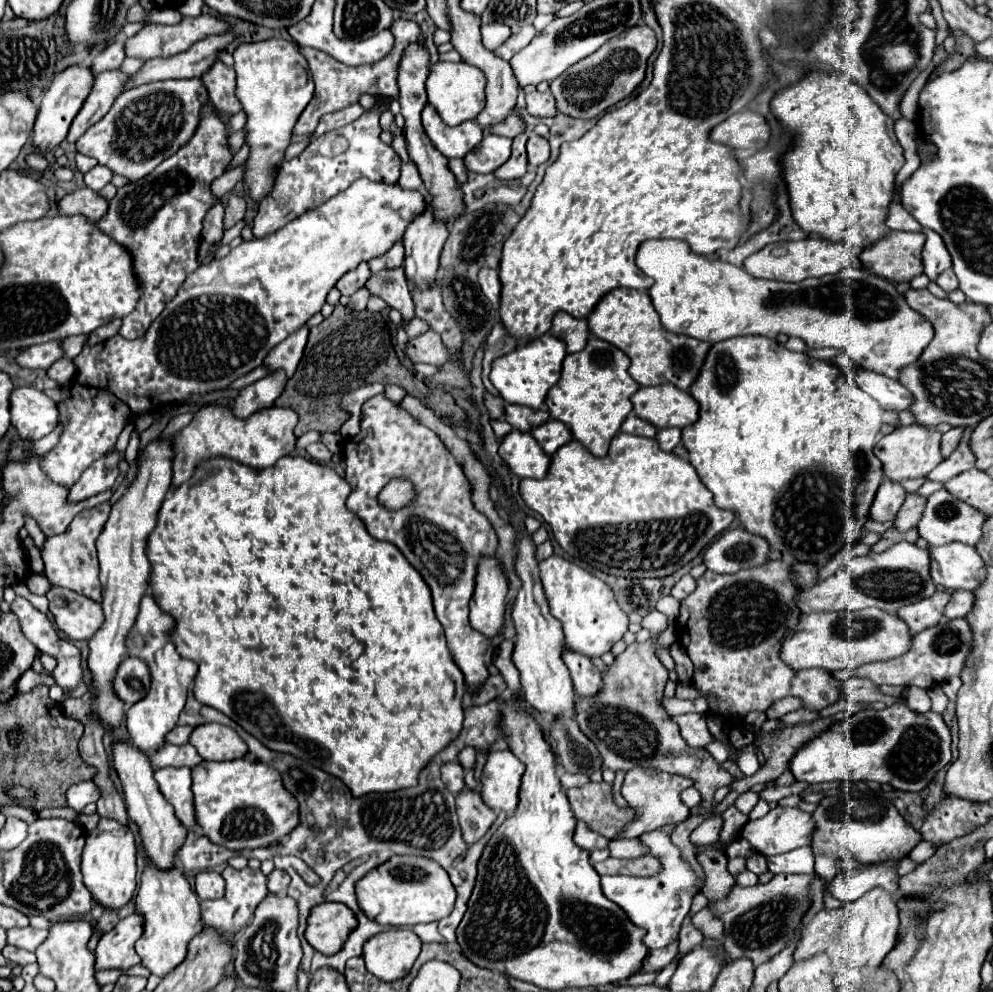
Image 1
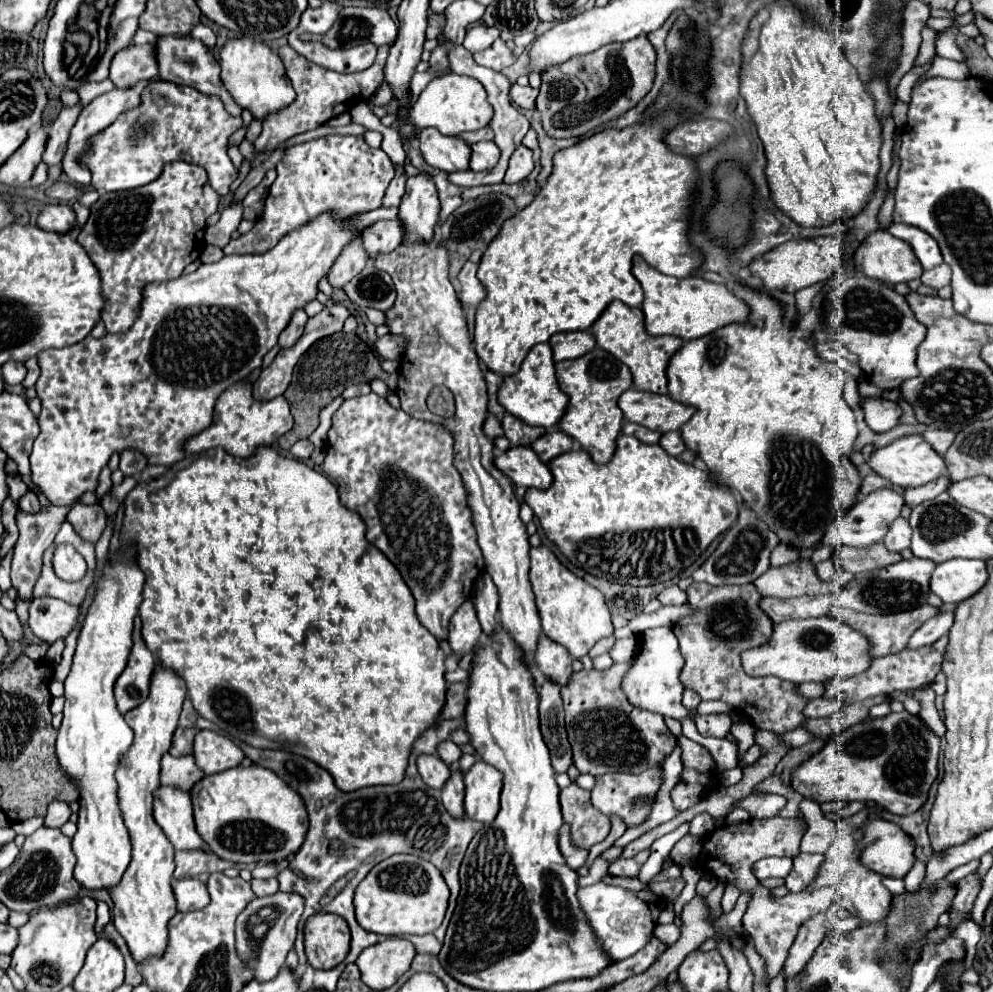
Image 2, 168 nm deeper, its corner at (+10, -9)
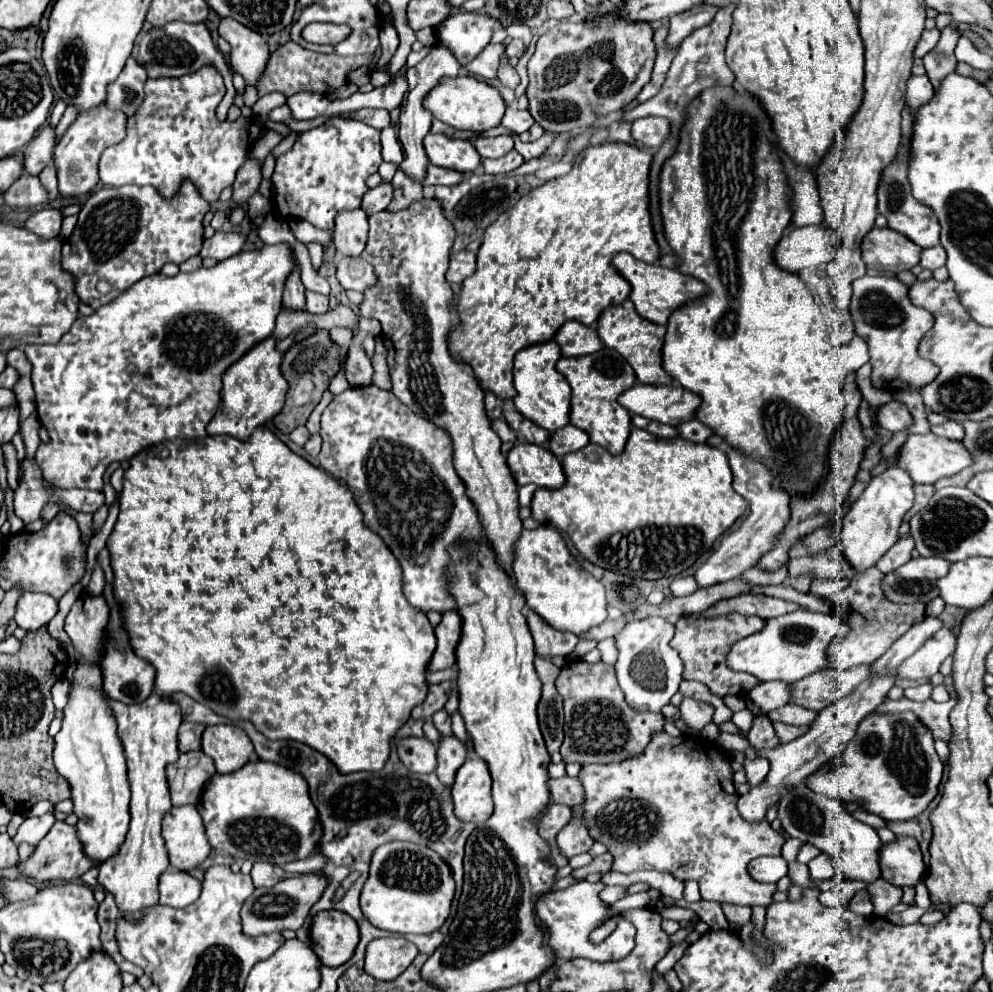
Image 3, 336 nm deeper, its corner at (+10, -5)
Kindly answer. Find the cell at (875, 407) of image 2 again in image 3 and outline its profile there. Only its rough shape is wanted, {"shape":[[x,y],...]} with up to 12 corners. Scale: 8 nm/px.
{"shape":[[889,401],[877,409],[879,427],[895,433],[911,425],[903,403]]}

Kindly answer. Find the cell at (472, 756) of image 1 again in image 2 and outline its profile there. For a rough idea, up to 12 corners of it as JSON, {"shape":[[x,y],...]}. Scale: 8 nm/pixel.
{"shape":[[451,739],[437,745],[447,765],[459,761],[461,749]]}

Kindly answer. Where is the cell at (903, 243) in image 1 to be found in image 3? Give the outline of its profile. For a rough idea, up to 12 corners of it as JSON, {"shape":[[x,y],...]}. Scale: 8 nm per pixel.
{"shape":[[889,227],[861,241],[869,269],[897,275],[919,265],[921,249]]}

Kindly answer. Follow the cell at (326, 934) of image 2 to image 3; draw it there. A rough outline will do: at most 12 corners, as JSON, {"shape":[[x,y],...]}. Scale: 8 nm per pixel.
{"shape":[[341,911],[311,923],[311,949],[321,965],[353,957],[359,927]]}

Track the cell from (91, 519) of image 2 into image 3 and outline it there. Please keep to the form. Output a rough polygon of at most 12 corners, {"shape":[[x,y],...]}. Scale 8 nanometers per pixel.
{"shape":[[99,563],[91,571],[87,593],[101,595],[105,587],[105,575]]}

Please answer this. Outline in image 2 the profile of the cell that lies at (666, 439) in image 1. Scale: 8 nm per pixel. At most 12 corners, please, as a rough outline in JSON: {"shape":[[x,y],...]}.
{"shape":[[679,431],[663,433],[661,447],[677,457],[687,447]]}

